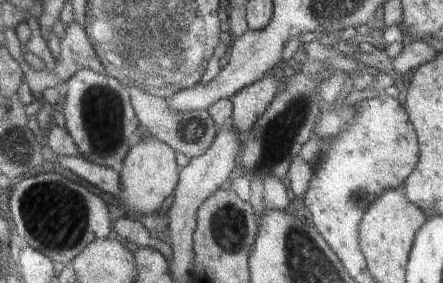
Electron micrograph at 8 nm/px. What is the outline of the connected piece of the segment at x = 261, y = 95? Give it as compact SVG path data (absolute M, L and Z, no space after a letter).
M267 74L262 80L247 86L236 96L233 96L234 114L231 127L244 139L247 132L254 128L261 116L267 111L269 104L280 92L280 86L285 82L274 80L272 74Z

